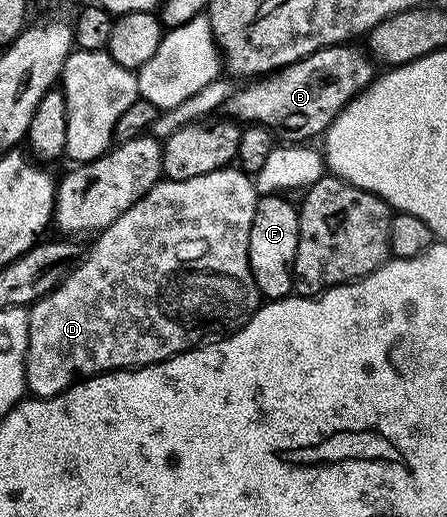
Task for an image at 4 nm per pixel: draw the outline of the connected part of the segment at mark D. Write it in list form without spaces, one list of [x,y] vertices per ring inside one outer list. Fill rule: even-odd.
[[[226,168],[207,172],[207,176],[194,176],[191,180],[162,180],[156,182],[143,197],[115,224],[100,231],[92,239],[93,247],[69,271],[66,278],[47,296],[28,307],[29,312],[29,339],[27,340],[27,356],[25,357],[25,384],[28,393],[34,398],[50,398],[62,394],[67,387],[83,378],[92,378],[95,374],[107,374],[110,370],[128,370],[139,366],[150,366],[168,358],[174,358],[185,350],[206,342],[215,342],[218,338],[245,326],[251,320],[263,299],[257,291],[255,276],[251,276],[249,263],[249,241],[251,240],[251,220],[255,220],[255,208],[259,197],[258,187],[250,175],[237,168]]]

